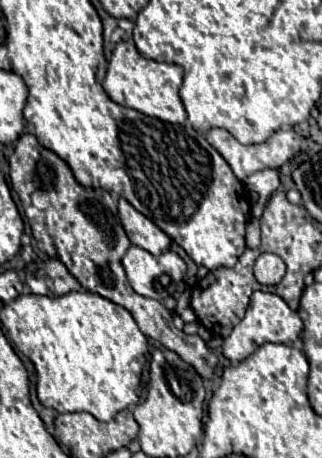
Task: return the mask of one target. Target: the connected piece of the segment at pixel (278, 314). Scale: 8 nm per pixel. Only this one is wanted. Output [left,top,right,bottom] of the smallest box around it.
[223,290,303,362]

